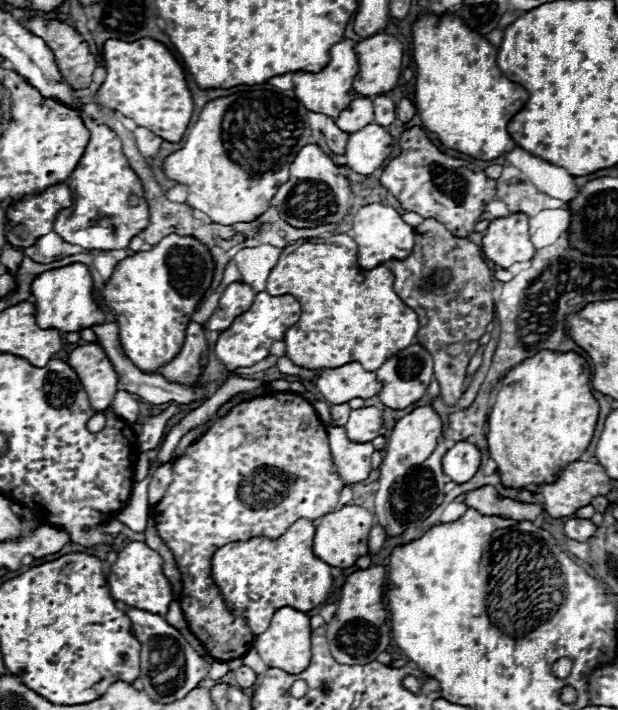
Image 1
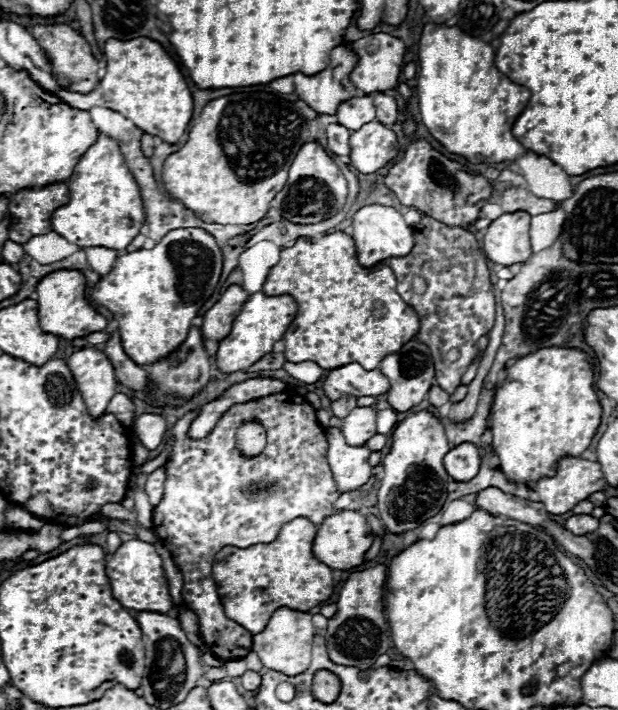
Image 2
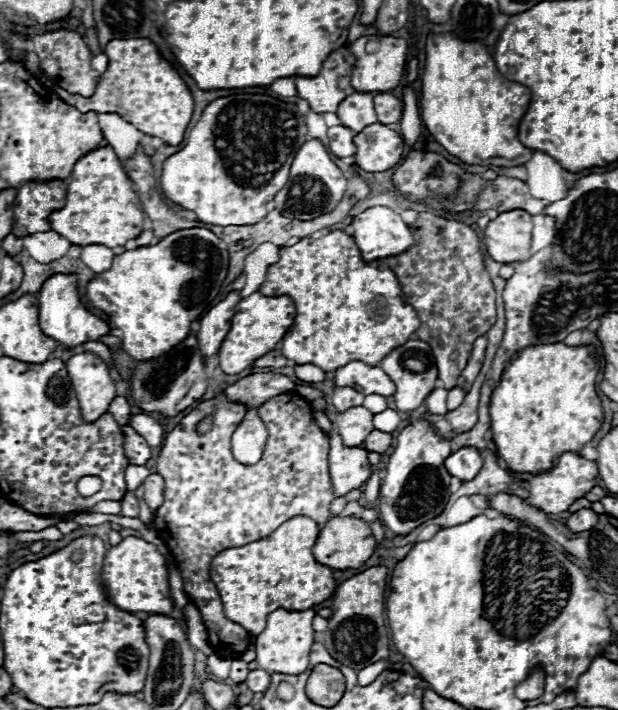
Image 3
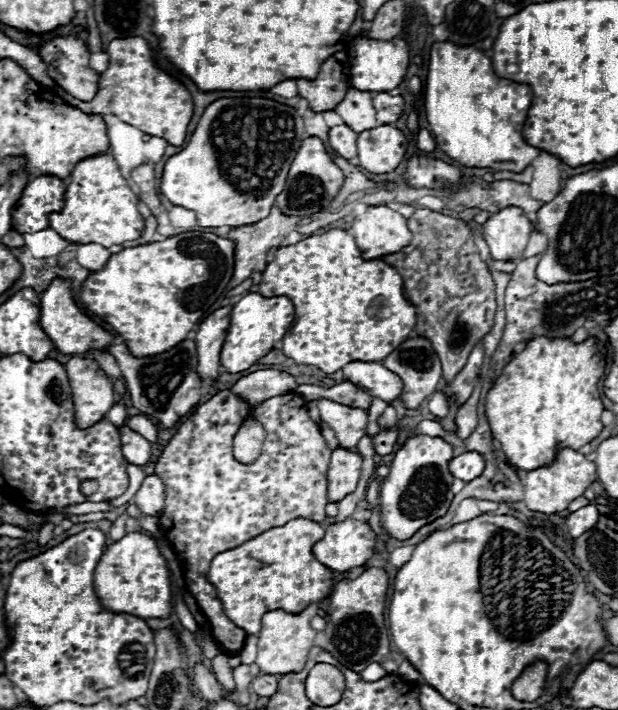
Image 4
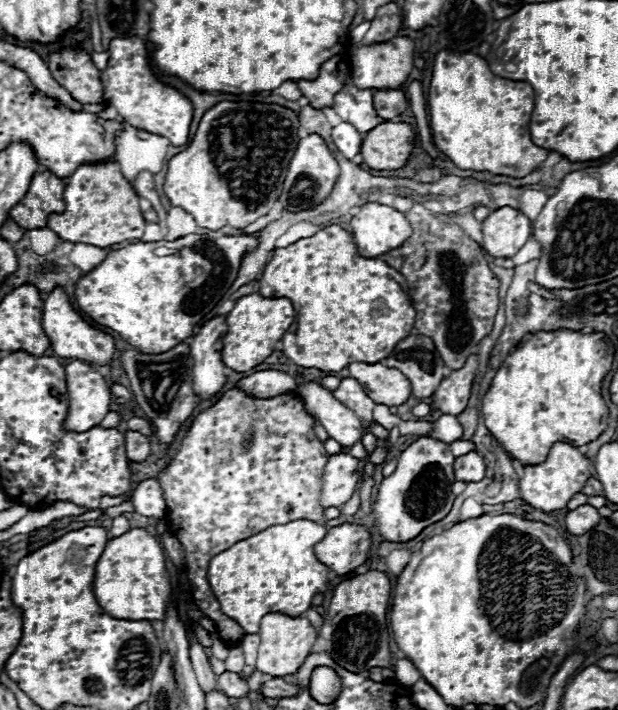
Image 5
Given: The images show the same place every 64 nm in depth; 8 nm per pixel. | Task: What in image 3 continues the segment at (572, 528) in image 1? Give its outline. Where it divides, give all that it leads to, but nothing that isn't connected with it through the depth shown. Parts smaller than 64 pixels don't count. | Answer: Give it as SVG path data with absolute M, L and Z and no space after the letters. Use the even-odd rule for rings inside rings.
M582 508L578 512L574 512L568 520L566 520L566 526L572 534L580 534L584 530L590 530L598 524L598 514L592 510L592 508Z

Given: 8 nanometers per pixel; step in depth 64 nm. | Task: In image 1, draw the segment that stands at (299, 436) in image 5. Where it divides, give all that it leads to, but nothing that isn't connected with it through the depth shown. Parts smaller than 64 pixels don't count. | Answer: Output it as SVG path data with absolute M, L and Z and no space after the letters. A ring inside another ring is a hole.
M276 392L234 406L226 416L190 444L182 456L172 462L172 484L154 508L154 522L160 538L172 550L182 574L180 606L192 634L204 644L206 652L216 660L242 658L252 644L254 634L242 618L226 610L224 598L212 580L212 556L226 542L246 542L254 536L278 538L298 518L318 520L338 506L342 480L332 464L326 426L318 418L314 406L294 392Z

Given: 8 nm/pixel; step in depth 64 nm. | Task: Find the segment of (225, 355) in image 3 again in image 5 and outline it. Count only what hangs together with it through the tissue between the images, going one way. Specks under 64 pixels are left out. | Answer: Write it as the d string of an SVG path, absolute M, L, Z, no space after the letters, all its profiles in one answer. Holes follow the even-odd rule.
M260 294L242 296L226 316L228 332L224 336L222 362L236 372L248 372L254 366L262 364L274 352L276 342L284 336L294 318L296 312L288 298L264 298Z

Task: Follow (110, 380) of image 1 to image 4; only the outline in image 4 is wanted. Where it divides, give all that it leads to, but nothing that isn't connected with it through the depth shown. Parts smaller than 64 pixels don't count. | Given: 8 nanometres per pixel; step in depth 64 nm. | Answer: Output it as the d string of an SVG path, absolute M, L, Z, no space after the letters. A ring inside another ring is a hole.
M78 356L66 362L66 374L72 388L76 426L94 426L114 404L114 388L110 378L98 362Z

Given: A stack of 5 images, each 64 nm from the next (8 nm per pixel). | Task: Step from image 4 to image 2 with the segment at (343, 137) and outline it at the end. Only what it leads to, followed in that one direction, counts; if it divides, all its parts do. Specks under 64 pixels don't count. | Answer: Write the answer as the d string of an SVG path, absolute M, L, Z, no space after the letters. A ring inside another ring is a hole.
M340 124L326 126L326 138L328 138L328 150L336 156L348 156L350 154L350 130L346 130Z

